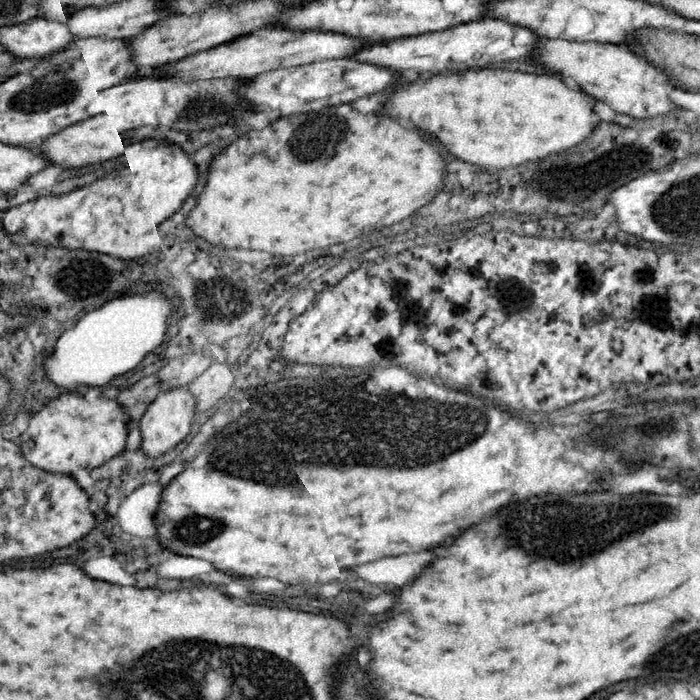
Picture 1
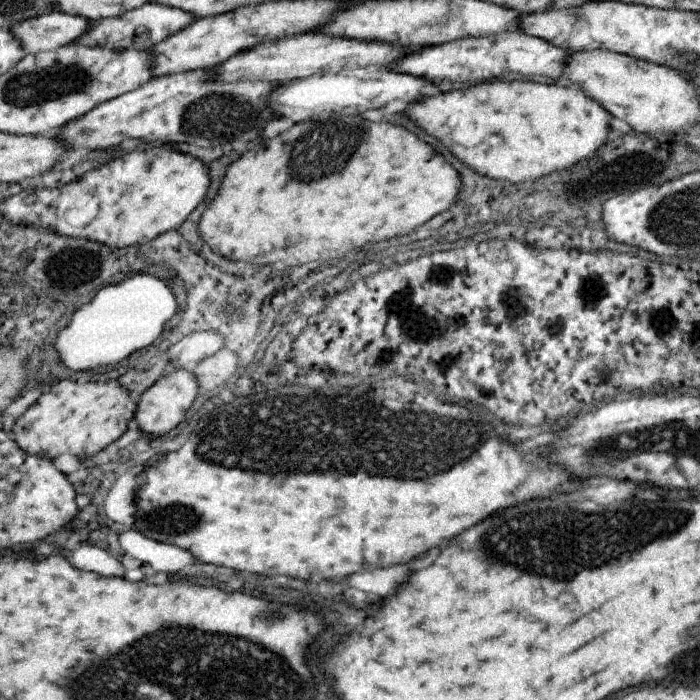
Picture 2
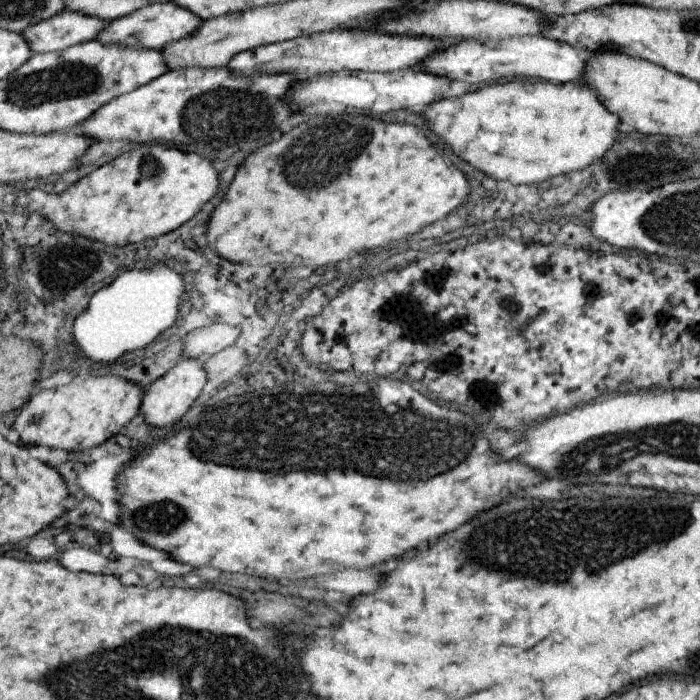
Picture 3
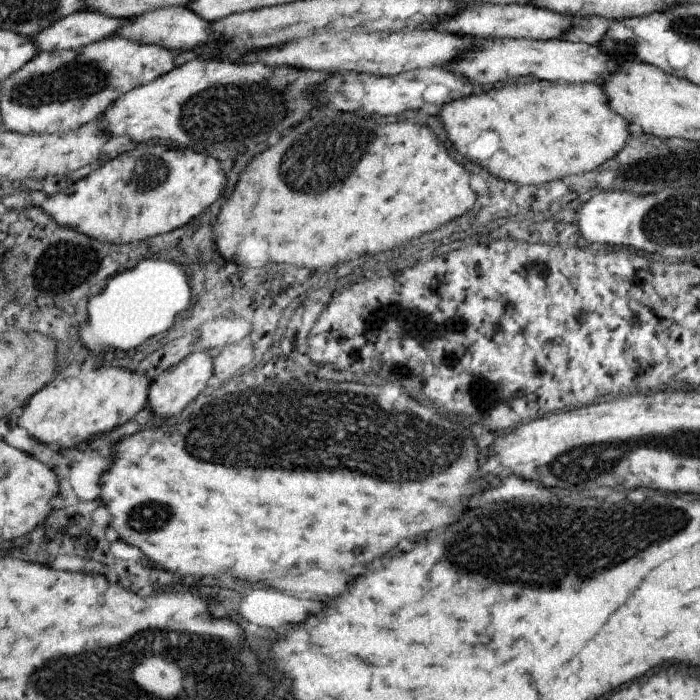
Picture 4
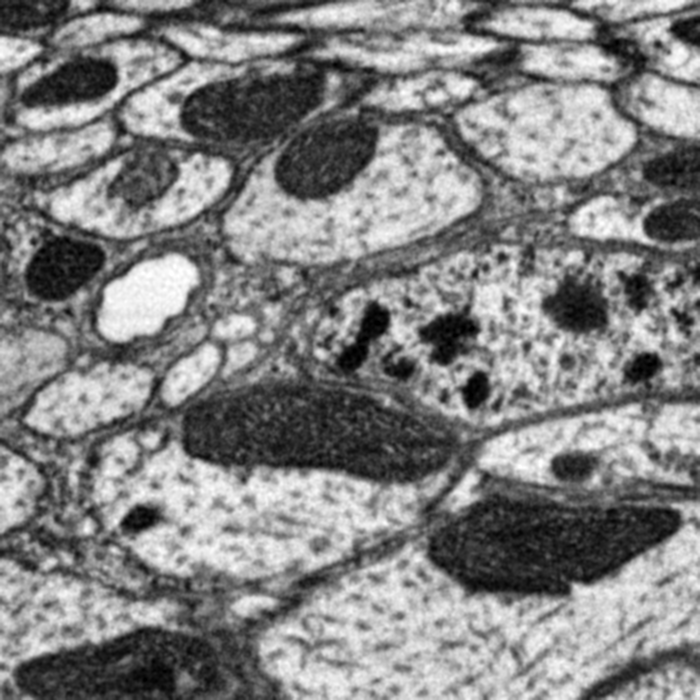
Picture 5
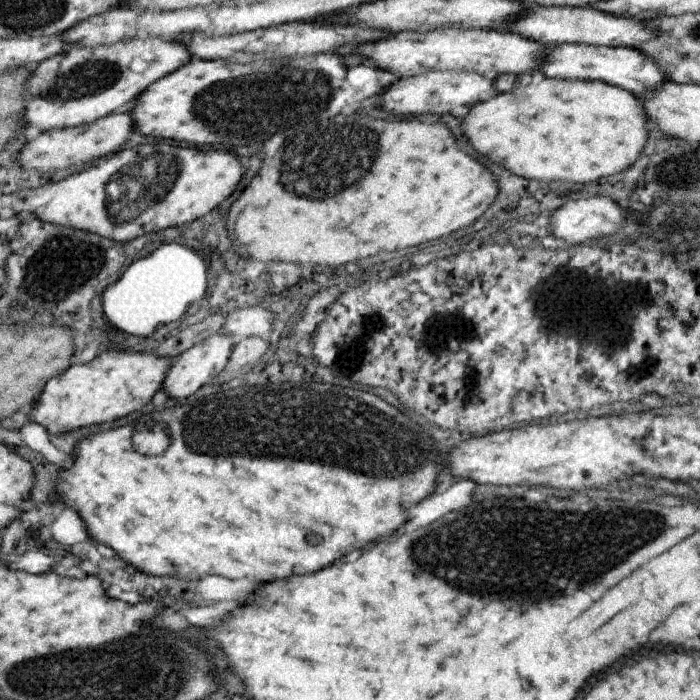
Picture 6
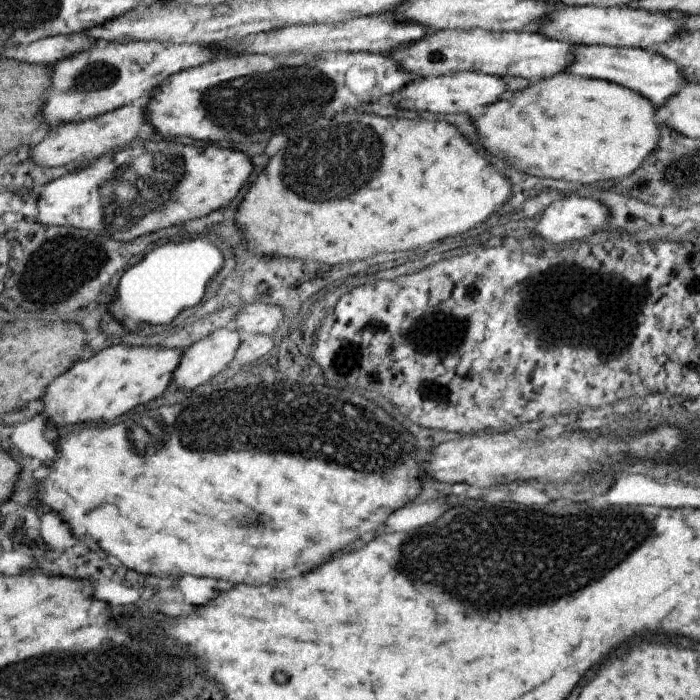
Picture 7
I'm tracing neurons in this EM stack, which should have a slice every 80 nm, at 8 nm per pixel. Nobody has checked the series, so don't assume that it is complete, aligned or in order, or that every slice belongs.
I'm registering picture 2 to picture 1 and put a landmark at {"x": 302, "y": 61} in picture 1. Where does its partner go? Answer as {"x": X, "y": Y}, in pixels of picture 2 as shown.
{"x": 307, "y": 71}

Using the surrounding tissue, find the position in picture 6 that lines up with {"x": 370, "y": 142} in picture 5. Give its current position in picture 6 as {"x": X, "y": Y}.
{"x": 370, "y": 142}

